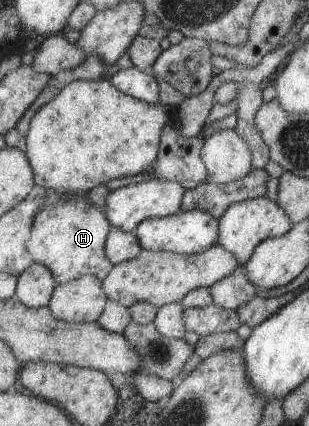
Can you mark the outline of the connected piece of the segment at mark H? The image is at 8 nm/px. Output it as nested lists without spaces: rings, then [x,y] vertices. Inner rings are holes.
[[[73,193],[71,196],[61,196],[59,200],[45,201],[34,212],[30,237],[25,241],[25,248],[35,262],[48,268],[56,284],[77,280],[85,274],[91,274],[99,281],[103,280],[112,268],[105,256],[105,240],[110,227],[104,213],[87,200],[79,200]]]

